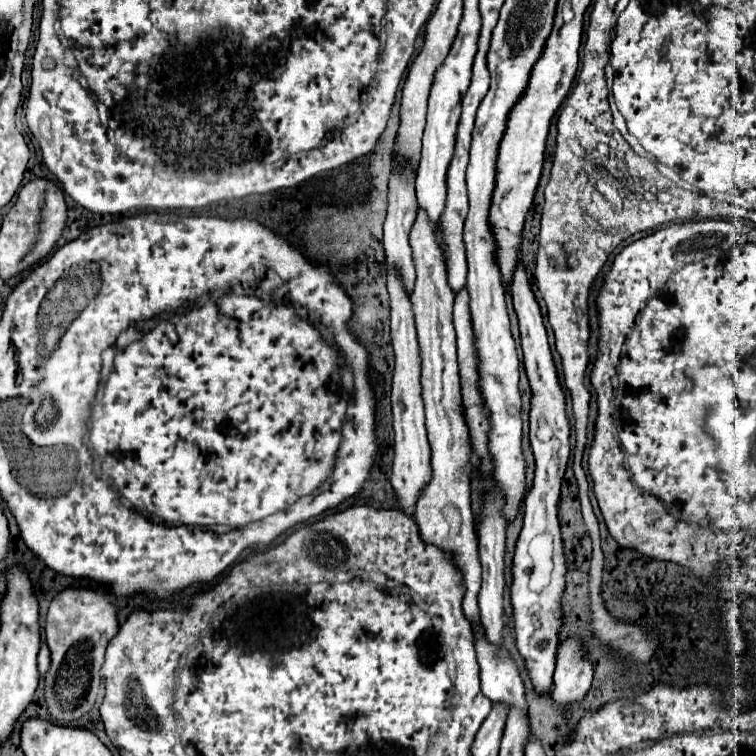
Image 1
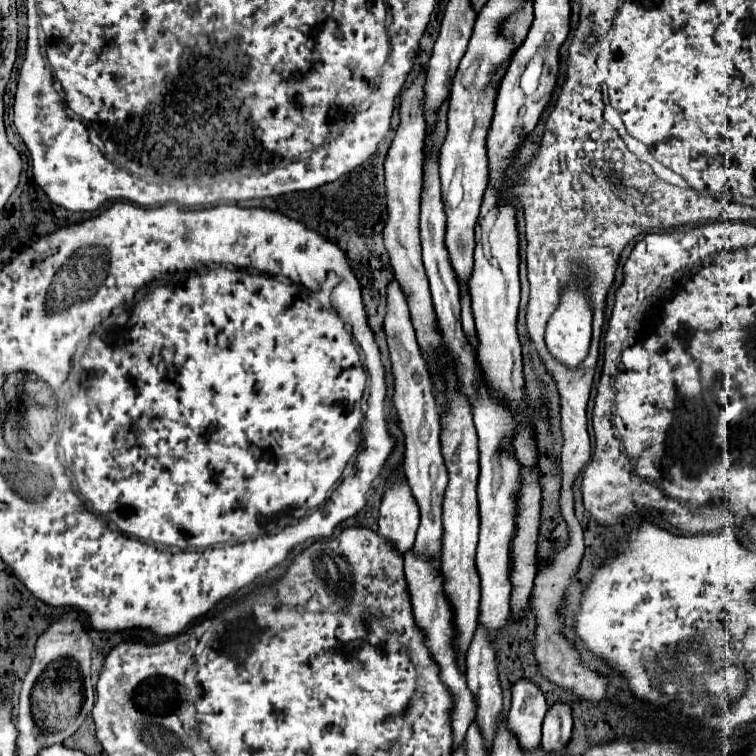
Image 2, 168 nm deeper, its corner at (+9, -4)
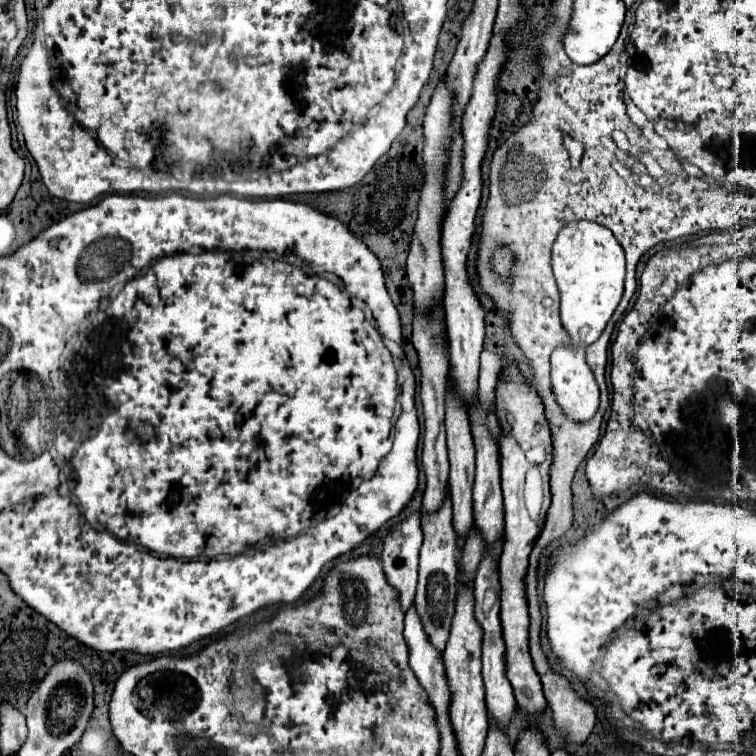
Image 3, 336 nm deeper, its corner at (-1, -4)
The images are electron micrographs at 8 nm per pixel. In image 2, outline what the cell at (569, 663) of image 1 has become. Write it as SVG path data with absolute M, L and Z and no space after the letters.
M556 701L542 725L542 745L548 751L558 751L562 749L572 733L572 707L566 701Z

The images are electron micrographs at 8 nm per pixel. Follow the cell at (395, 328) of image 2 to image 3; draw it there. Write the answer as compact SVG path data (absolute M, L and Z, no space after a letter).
M450 499L444 501L444 507L428 517L422 517L422 531L424 531L424 545L420 549L420 577L418 577L418 591L416 591L416 613L430 637L430 643L444 653L450 625L456 609L456 595L458 595L458 565L456 565L456 533L450 525Z

